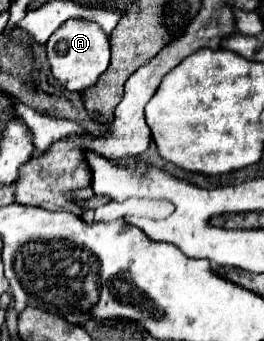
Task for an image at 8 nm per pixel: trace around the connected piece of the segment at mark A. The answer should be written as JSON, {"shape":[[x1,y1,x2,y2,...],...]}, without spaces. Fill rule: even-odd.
{"shape":[[72,18,60,26,46,44,46,54,52,66,54,78,72,92,82,92,100,78,100,74,110,64,110,38,96,24,82,18]]}

